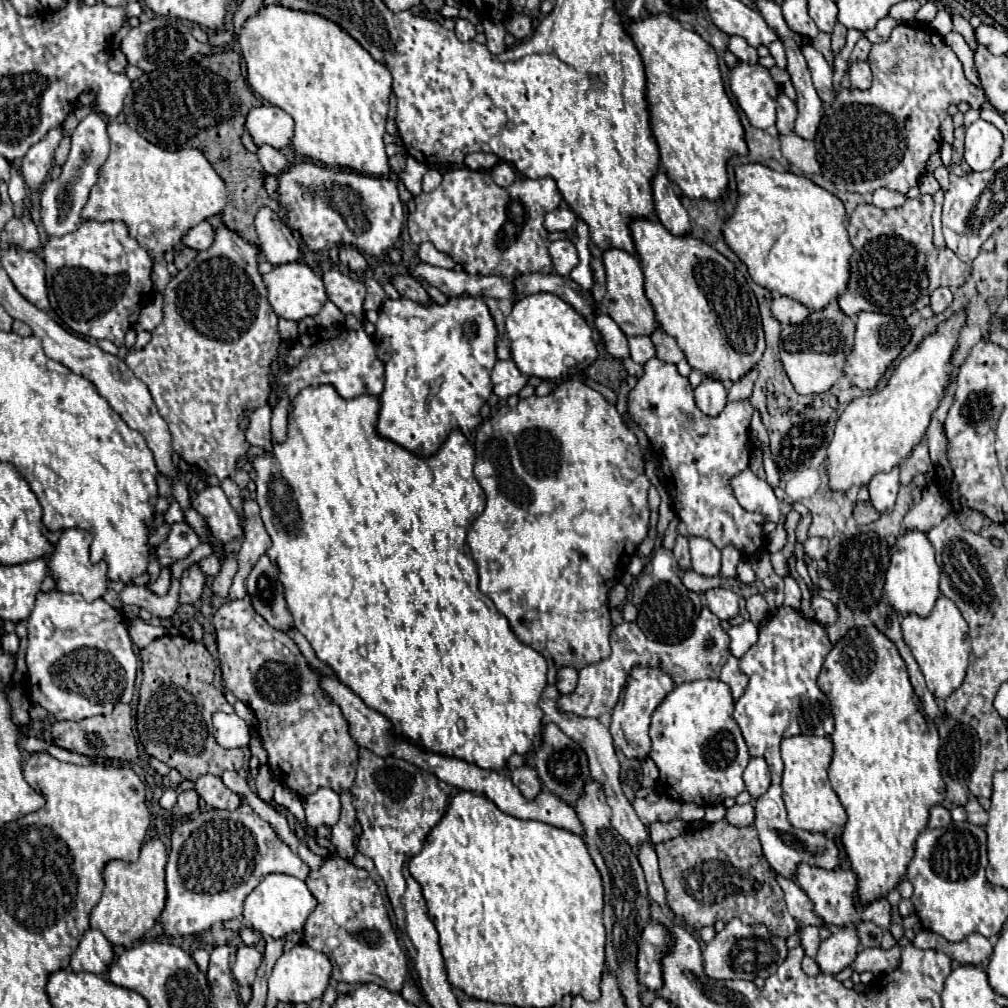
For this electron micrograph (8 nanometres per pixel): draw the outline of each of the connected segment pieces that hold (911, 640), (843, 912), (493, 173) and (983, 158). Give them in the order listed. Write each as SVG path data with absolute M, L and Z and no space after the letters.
M940 595L930 617L922 619L916 615L906 615L902 619L902 635L904 635L904 643L910 647L916 663L920 665L928 691L940 701L948 699L962 685L966 677L968 655L970 655L968 623L956 609L956 603Z
M800 865L796 883L806 891L806 895L814 901L816 913L826 921L826 925L832 927L846 927L846 925L856 925L860 921L872 921L882 929L890 929L892 925L892 905L888 903L886 897L876 899L868 905L856 905L856 887L858 887L858 877L854 871L826 871L826 869L816 869L810 865Z
M498 163L494 169L490 169L490 177L494 179L494 183L496 185L500 185L500 187L508 187L510 183L514 183L514 179L516 179L516 173L514 173L514 169L508 165L508 163Z
M978 119L970 127L966 127L964 161L974 171L990 169L1002 153L1002 143L1004 143L1002 131L996 129L992 123Z

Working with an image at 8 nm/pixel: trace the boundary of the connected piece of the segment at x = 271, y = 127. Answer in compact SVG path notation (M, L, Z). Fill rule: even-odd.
M262 105L248 113L246 129L250 131L256 145L272 145L284 149L292 141L294 121L292 117L274 105Z

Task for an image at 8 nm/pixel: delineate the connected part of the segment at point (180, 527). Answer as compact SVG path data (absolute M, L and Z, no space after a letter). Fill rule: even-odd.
M174 523L170 525L168 537L154 549L158 561L162 567L172 567L176 561L186 559L200 543L200 537L196 531L186 523Z

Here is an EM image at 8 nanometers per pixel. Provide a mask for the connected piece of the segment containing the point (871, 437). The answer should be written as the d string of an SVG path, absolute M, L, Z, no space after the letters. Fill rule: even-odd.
M956 313L952 319L944 321L936 333L928 335L920 347L894 369L882 391L872 397L858 397L844 409L828 445L826 473L830 489L848 491L854 485L868 485L876 473L890 471L900 465L910 455L914 445L920 443L952 375L954 367L950 357L964 321L964 313Z

